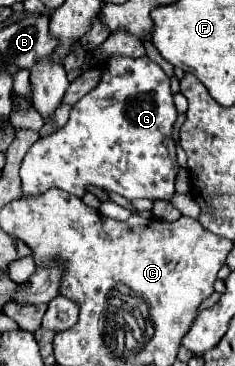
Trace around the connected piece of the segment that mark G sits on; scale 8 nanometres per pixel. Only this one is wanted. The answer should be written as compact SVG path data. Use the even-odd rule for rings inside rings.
M115 56L101 64L103 78L95 90L85 94L71 110L69 122L53 132L51 136L39 138L23 158L21 182L23 194L33 196L49 188L61 188L73 196L83 196L87 186L105 188L133 198L149 200L171 200L175 194L175 178L179 164L175 158L173 124L177 120L177 108L173 102L173 92L169 88L169 76L159 64L145 58L125 58Z

